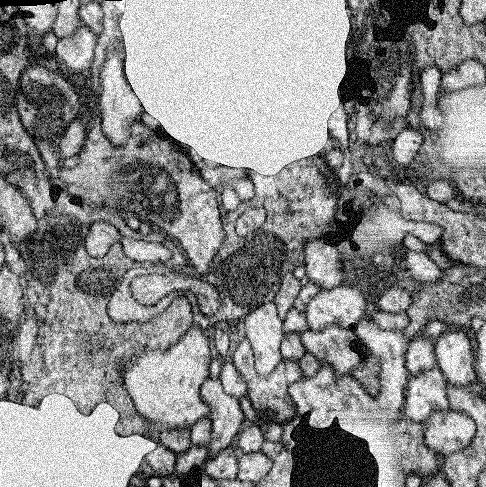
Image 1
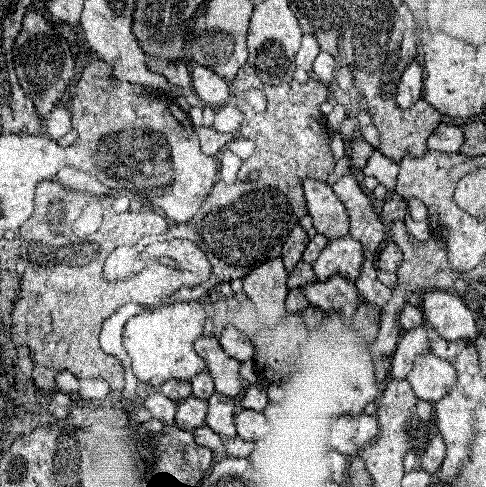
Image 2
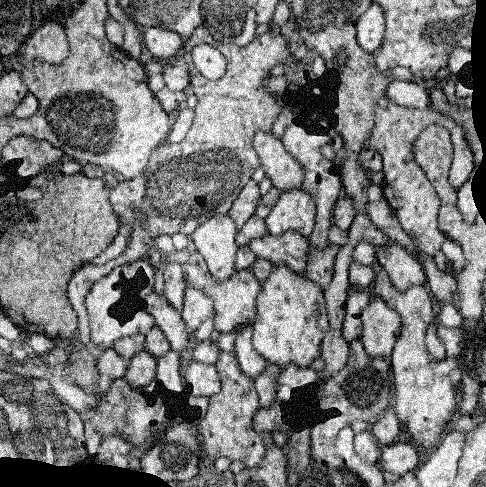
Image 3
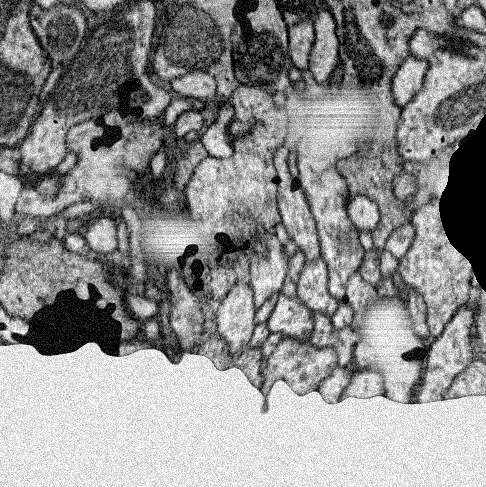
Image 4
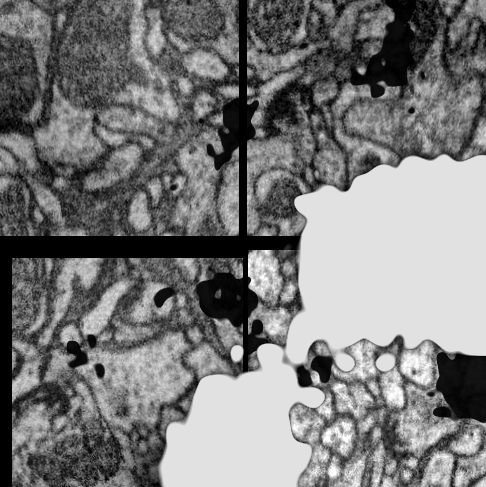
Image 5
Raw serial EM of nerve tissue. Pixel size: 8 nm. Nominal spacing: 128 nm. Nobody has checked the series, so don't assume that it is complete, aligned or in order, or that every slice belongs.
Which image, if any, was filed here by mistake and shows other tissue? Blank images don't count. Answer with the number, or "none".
none

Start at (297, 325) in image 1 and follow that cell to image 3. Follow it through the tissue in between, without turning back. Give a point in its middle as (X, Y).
(256, 228)

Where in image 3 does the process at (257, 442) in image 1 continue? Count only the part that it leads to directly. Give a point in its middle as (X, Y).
(208, 352)

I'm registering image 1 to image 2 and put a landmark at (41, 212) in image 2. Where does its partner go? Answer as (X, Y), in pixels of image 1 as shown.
(48, 240)

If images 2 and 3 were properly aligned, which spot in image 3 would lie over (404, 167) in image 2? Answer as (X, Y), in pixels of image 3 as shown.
(357, 127)

